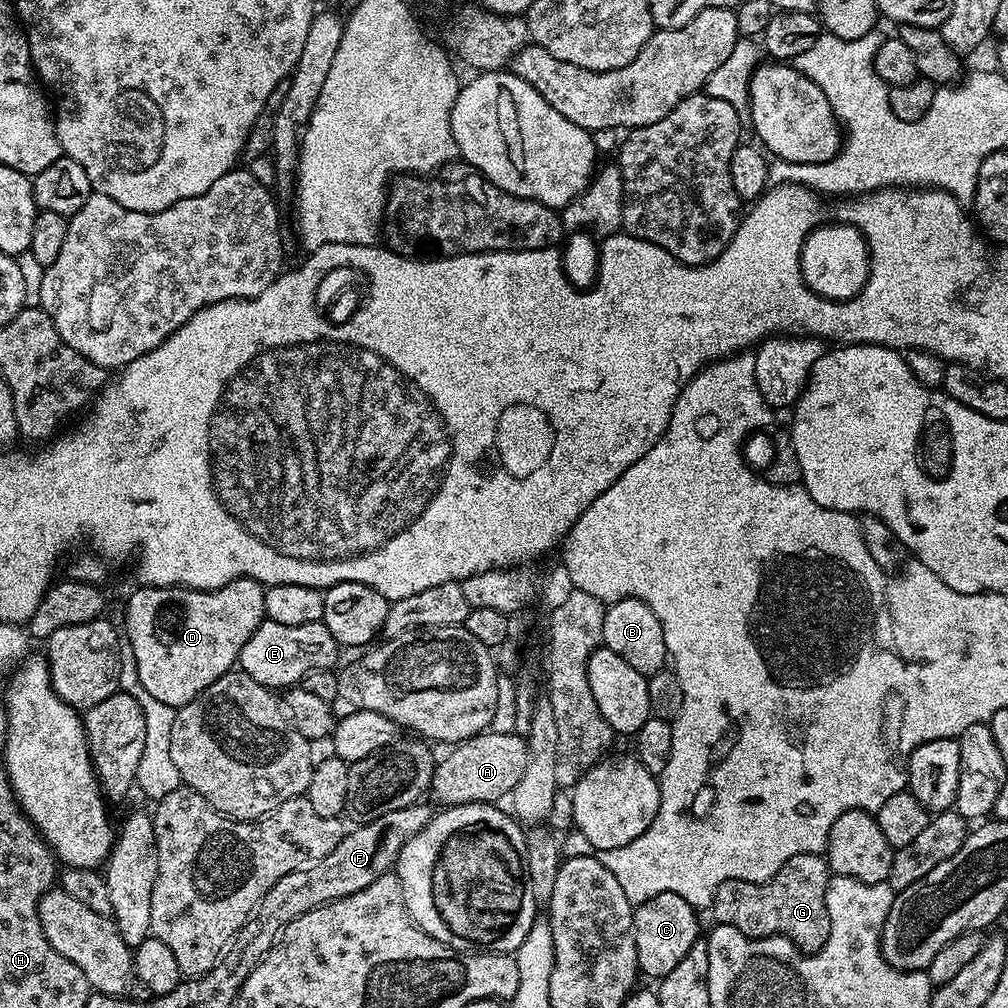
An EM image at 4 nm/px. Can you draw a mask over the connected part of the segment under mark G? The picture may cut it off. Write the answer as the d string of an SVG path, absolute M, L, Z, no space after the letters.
M821 853L798 854L794 858L790 858L790 862L786 862L786 866L782 866L778 870L778 874L774 874L769 880L761 884L746 882L745 880L727 880L726 882L722 882L722 886L718 886L718 890L714 894L710 912L711 915L716 915L716 918L714 918L716 924L734 926L734 930L742 930L742 934L746 934L747 936L755 936L757 938L783 938L792 941L805 954L819 952L821 946L826 942L826 938L830 938L830 914L828 913L828 903L826 902L826 890L828 889L829 879L830 869L828 867L828 861Z

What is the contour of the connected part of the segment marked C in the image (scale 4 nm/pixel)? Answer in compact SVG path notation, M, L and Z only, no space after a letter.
M658 894L646 902L635 905L632 914L632 933L638 954L638 966L646 977L663 978L690 954L690 946L701 935L700 924L696 921L697 909L686 902L686 898L678 898L678 894Z

